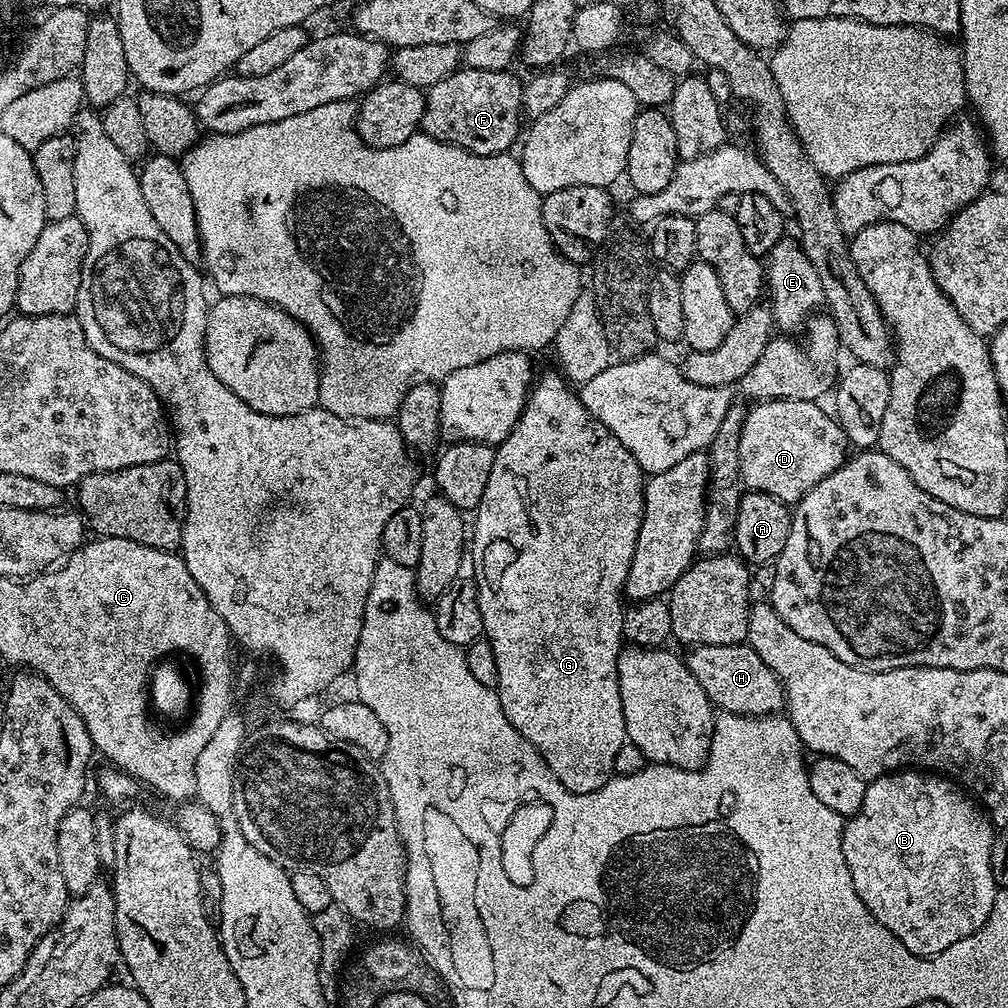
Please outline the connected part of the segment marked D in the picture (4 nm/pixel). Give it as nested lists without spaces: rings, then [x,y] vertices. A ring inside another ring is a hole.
[[[765,400],[753,403],[748,408],[740,439],[740,479],[745,489],[770,494],[792,506],[810,490],[814,490],[822,478],[834,474],[834,470],[844,465],[850,445],[844,439],[840,425],[829,413],[827,416],[820,406],[814,400]]]

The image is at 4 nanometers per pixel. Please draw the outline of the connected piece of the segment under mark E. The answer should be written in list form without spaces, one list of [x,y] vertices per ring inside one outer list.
[[[785,238],[775,244],[770,249],[766,257],[766,296],[770,301],[772,309],[773,325],[781,333],[792,334],[795,330],[803,329],[806,321],[817,311],[816,307],[824,304],[824,295],[822,294],[822,281],[818,278],[818,270],[814,270],[814,266],[810,266],[810,258],[806,258],[806,254],[800,249],[800,241],[796,238]]]

